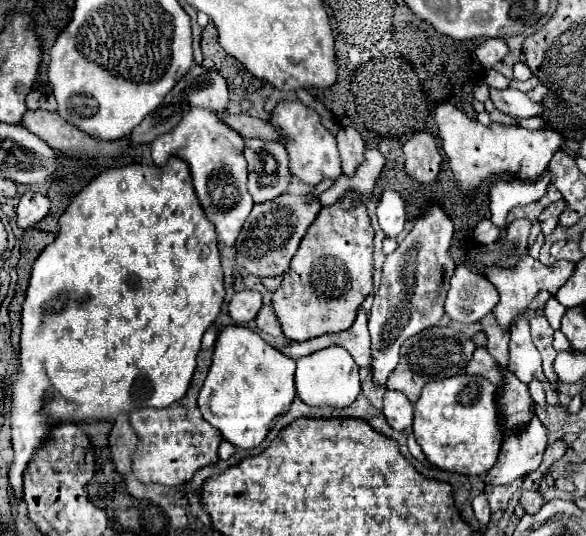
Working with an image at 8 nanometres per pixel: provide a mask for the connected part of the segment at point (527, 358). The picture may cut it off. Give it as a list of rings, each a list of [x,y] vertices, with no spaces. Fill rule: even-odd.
[[[526,313],[516,315],[514,323],[510,325],[510,333],[512,333],[512,339],[510,339],[510,363],[508,363],[508,369],[510,369],[520,381],[524,381],[526,385],[528,385],[532,379],[540,379],[542,385],[544,385],[544,391],[546,391],[548,405],[560,407],[558,393],[552,389],[552,385],[548,383],[548,379],[546,379],[544,373],[542,373],[540,353],[538,353],[538,349],[536,349],[536,347],[532,345],[532,341],[530,341],[530,329],[528,329]]]

